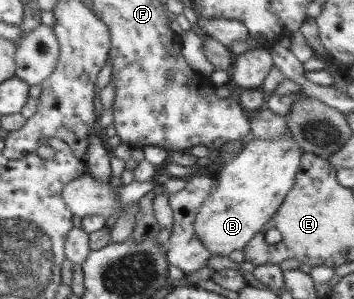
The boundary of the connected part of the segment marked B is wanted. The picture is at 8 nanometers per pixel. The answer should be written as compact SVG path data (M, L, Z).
M289 131L285 137L278 139L248 138L237 157L230 162L216 163L213 192L203 200L193 220L196 237L211 255L227 257L232 251L241 251L262 231L293 188L301 167L301 154L301 147Z

